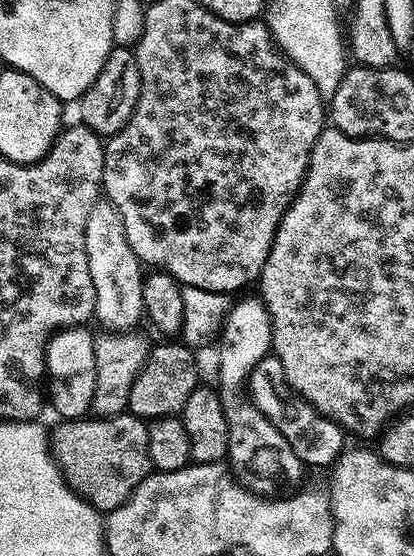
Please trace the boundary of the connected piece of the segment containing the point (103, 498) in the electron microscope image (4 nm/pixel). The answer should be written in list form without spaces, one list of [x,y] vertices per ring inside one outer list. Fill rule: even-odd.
[[[132,414],[107,416],[104,418],[78,418],[65,420],[51,432],[51,451],[53,459],[61,467],[65,483],[102,514],[113,512],[133,496],[134,490],[147,478],[151,471],[149,451],[147,450],[148,423]]]

